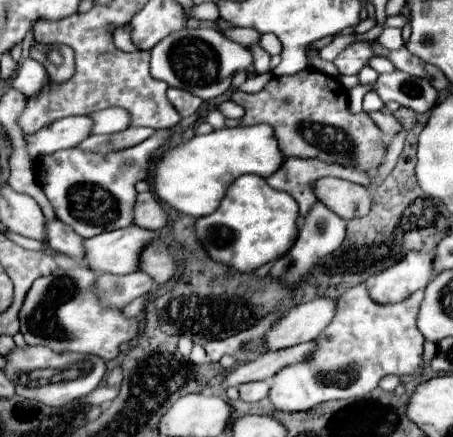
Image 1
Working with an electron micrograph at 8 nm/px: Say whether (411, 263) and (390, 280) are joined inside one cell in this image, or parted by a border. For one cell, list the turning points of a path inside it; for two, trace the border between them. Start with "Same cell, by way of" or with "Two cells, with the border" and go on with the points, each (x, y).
Same cell, by way of (401, 271)

